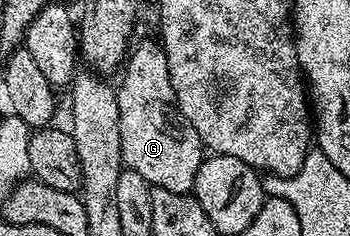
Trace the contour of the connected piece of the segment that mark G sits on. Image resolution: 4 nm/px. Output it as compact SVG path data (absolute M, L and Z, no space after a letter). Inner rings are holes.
M143 40L138 44L139 41L130 49L125 61L125 71L122 73L122 76L124 75L123 85L120 83L117 88L123 163L130 171L141 174L141 178L145 178L148 184L154 187L190 193L195 187L197 170L203 165L205 159L203 139L199 137L197 130L193 130L191 124L176 119L175 95L173 94L162 43L155 41L154 44L151 40Z

